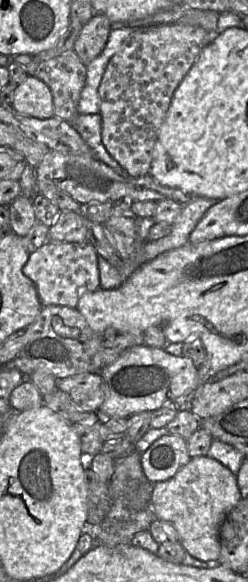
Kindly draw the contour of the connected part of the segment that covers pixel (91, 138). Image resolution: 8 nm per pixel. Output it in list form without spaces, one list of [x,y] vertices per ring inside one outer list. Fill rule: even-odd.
[[[101,113],[79,114],[71,125],[90,147],[93,155],[97,159],[107,164],[121,176],[129,177],[125,174],[125,170],[122,168],[122,166],[109,154],[102,142]]]

